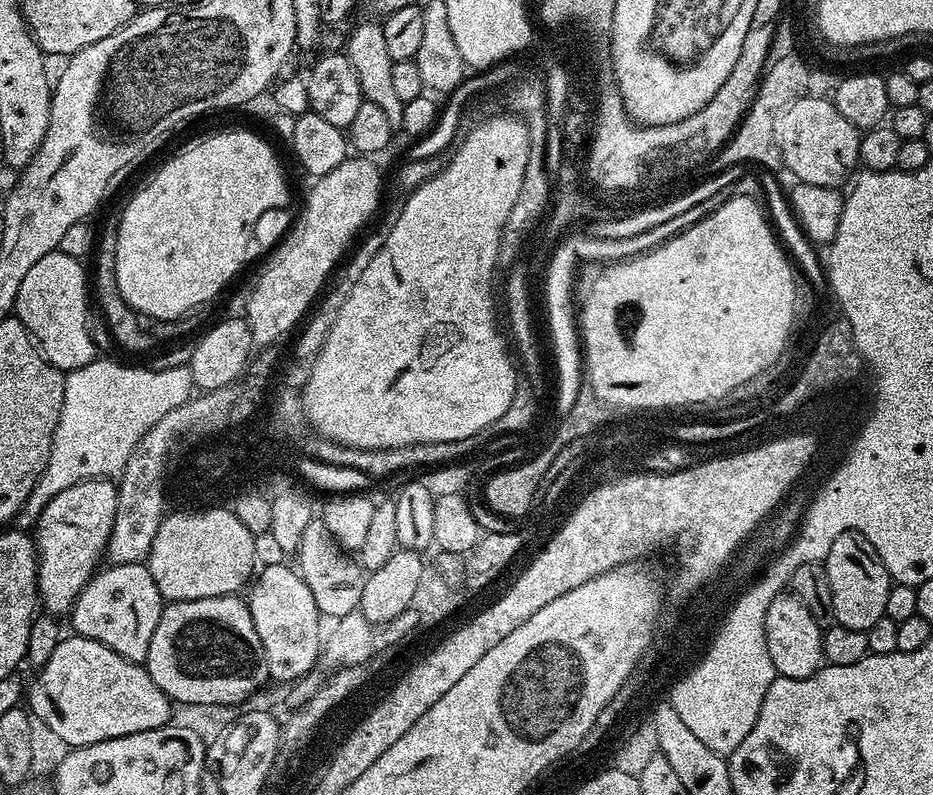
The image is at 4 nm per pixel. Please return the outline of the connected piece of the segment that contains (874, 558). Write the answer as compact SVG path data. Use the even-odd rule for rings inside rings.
M843 532L834 538L834 546L830 546L830 554L822 563L830 582L835 623L850 630L867 632L874 622L878 622L878 618L884 616L886 597L890 595L894 583L874 546L861 532Z

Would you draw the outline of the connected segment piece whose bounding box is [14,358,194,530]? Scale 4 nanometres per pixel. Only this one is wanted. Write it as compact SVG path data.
M96 358L84 368L69 371L64 377L64 397L62 398L62 414L58 418L58 426L54 430L54 442L50 446L50 458L42 478L34 486L30 498L22 506L14 521L15 527L28 530L35 525L42 510L66 486L74 486L83 480L102 480L116 478L124 471L130 454L138 446L138 442L146 432L170 410L179 404L185 404L193 395L191 367L156 370L151 366L131 368L128 364L119 364L116 360Z

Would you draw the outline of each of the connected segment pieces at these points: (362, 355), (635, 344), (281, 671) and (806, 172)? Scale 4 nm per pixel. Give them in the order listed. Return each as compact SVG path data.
M493 114L488 119L483 119L481 124L469 134L468 137L459 141L460 149L452 156L452 161L441 170L440 173L429 175L428 179L423 184L419 184L414 191L407 193L404 204L404 209L400 212L400 217L392 224L392 229L387 229L384 244L378 250L378 254L374 254L374 258L370 258L370 266L366 266L366 270L362 270L362 278L358 278L358 282L354 282L354 286L350 290L350 294L346 298L346 302L342 302L342 310L338 310L338 318L334 318L334 326L328 335L328 341L322 346L322 350L316 356L315 360L310 365L312 373L308 376L308 381L302 384L304 396L304 410L308 416L308 421L311 427L317 433L326 439L338 442L347 448L361 448L362 450L386 450L387 448L408 448L413 444L428 444L428 443L448 443L458 442L462 439L470 439L472 436L481 434L486 427L490 427L492 423L497 422L498 418L509 409L510 404L518 393L518 386L515 380L508 374L510 370L510 360L508 358L509 341L504 341L504 336L500 333L500 328L496 325L496 300L492 297L492 275L496 272L496 259L500 256L502 251L502 241L506 236L506 229L508 227L508 219L510 218L510 210L514 207L514 202L517 201L518 190L521 189L523 182L523 174L526 171L527 158L530 155L530 138L528 137L527 126L517 115L513 114Z
M728 196L706 218L702 218L702 222L690 226L662 246L630 260L608 262L595 269L597 272L592 281L584 288L584 301L580 300L578 304L578 325L586 380L594 383L597 396L623 404L676 404L680 409L688 404L708 404L711 400L724 400L734 386L742 384L741 380L752 376L763 364L770 362L771 356L776 356L777 349L784 343L792 309L792 281L785 267L790 260L770 227L765 209L756 204L759 203L751 196Z
M287 563L278 566L260 568L258 575L251 581L252 593L246 596L250 614L254 618L254 630L258 630L258 638L262 638L262 646L268 663L268 675L273 681L297 681L317 667L321 659L322 615L315 604L314 594L295 567L288 568Z
M820 97L817 101L807 100L804 103L796 104L789 112L787 119L784 119L784 152L780 156L783 167L785 169L788 167L796 175L795 179L802 184L826 186L827 188L843 185L843 180L848 175L851 177L860 164L861 135L861 129L855 128L846 118L842 118L842 114L836 109L835 103L831 99Z

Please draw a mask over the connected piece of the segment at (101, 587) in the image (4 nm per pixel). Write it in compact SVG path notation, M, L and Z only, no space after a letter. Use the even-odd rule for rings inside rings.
M114 564L104 566L92 581L80 591L70 613L71 631L94 642L110 646L122 658L144 664L150 650L150 638L158 627L158 618L165 606L158 586L144 564Z

